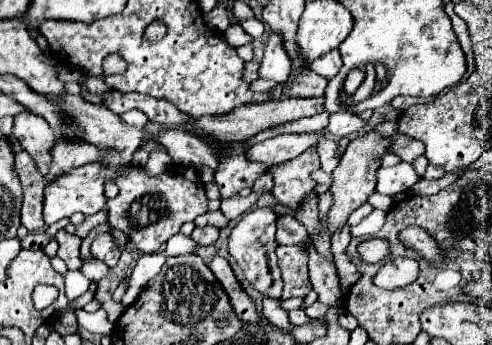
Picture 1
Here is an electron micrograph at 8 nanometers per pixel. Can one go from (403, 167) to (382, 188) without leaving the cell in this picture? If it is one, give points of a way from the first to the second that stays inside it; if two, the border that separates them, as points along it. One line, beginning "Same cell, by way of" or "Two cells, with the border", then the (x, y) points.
Same cell, by way of (393, 188)

